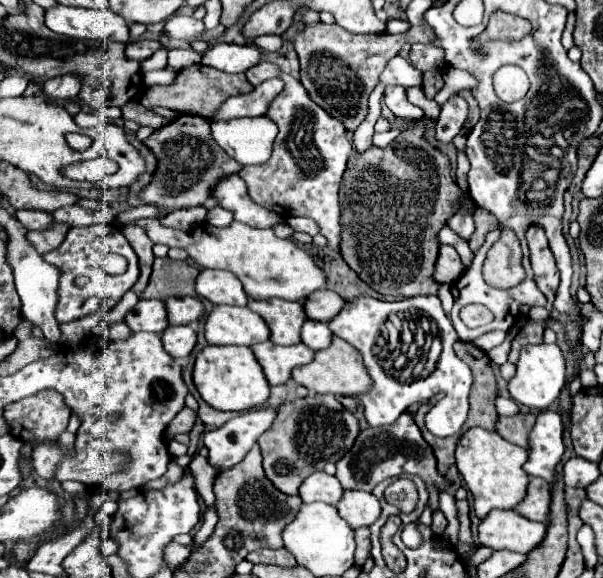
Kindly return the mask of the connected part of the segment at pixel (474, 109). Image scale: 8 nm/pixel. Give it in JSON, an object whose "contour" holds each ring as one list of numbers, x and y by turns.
{"contour":[[461,90,459,94,465,96,465,100,467,100,467,104,469,104,469,118,467,118,467,126,465,126,465,128,471,130,473,124,479,120,479,106,477,106,477,102,475,102,475,98,471,96,469,90]]}

